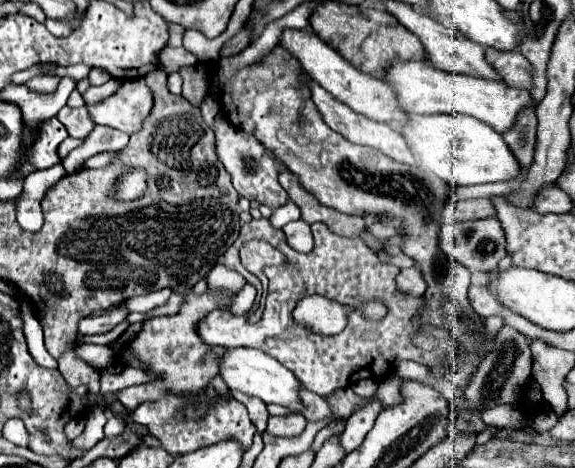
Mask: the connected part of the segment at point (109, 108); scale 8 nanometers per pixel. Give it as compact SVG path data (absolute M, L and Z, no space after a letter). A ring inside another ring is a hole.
M143 78L127 80L109 98L97 104L85 104L85 106L89 110L89 118L95 124L111 126L121 132L133 134L133 132L139 132L143 118L151 110L151 92L145 86Z

